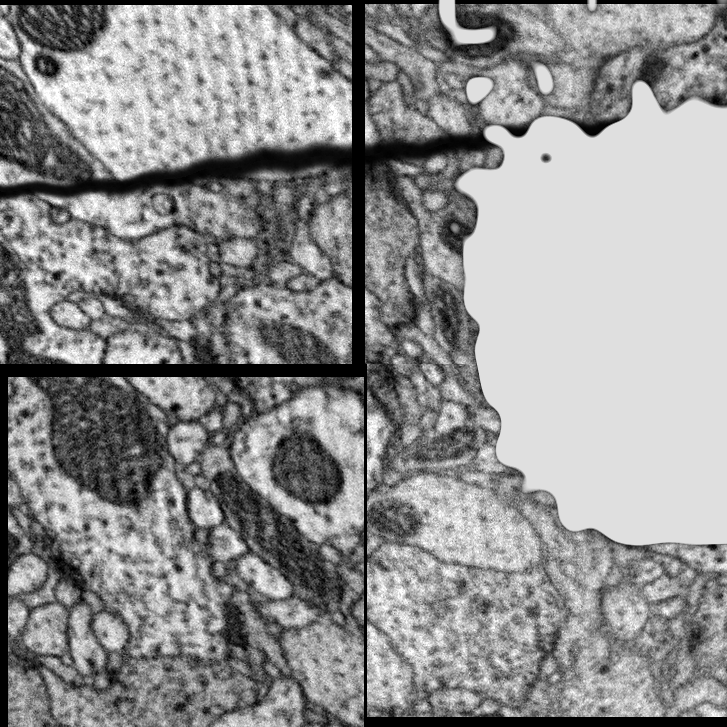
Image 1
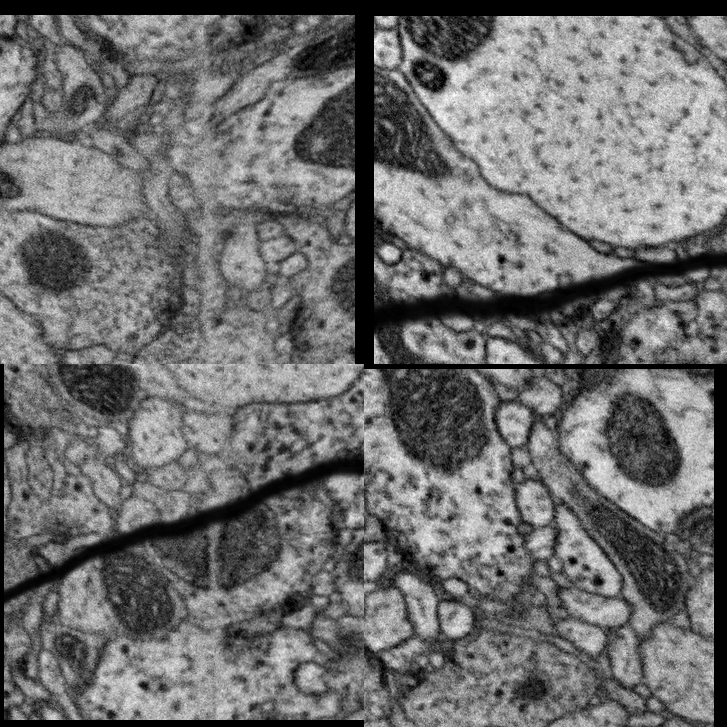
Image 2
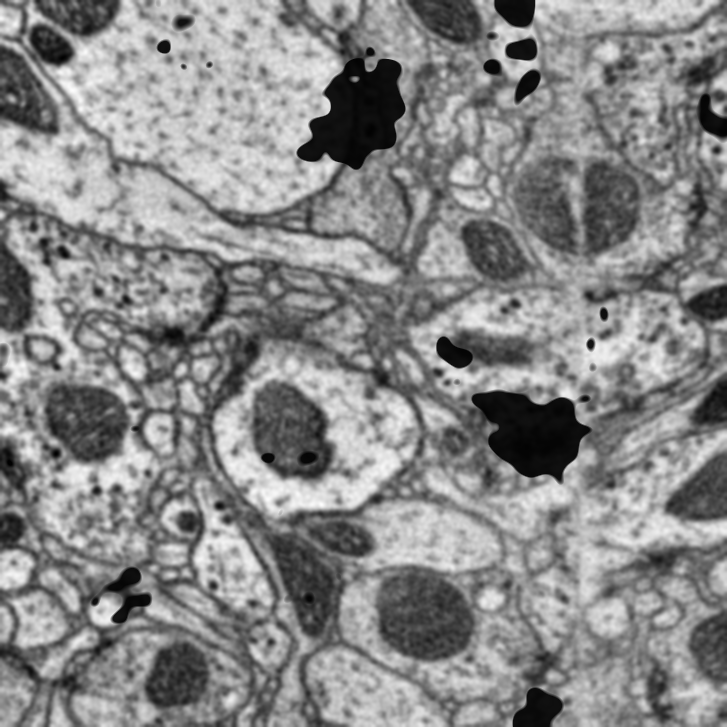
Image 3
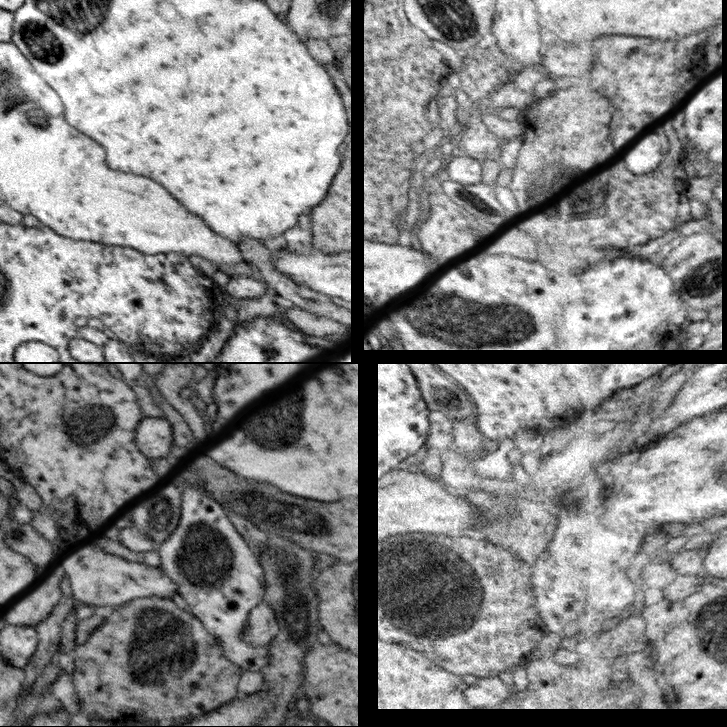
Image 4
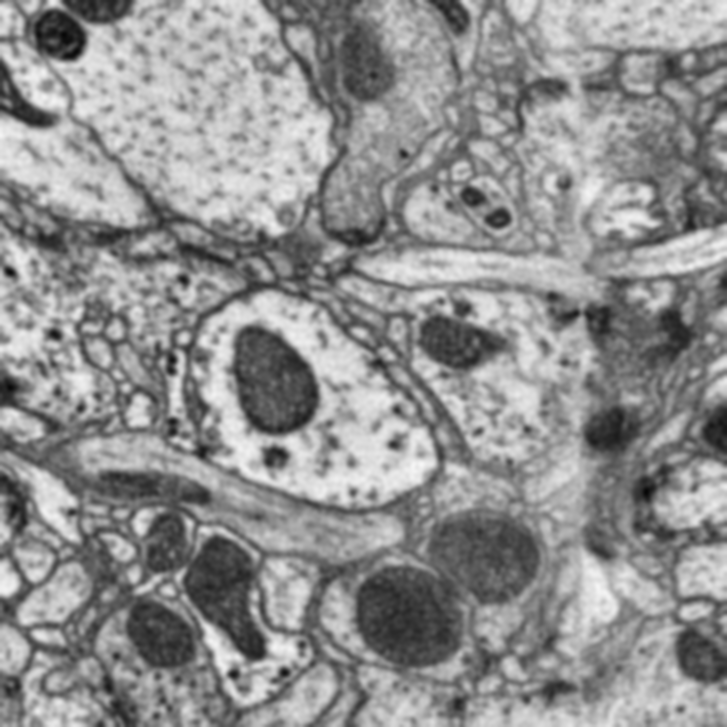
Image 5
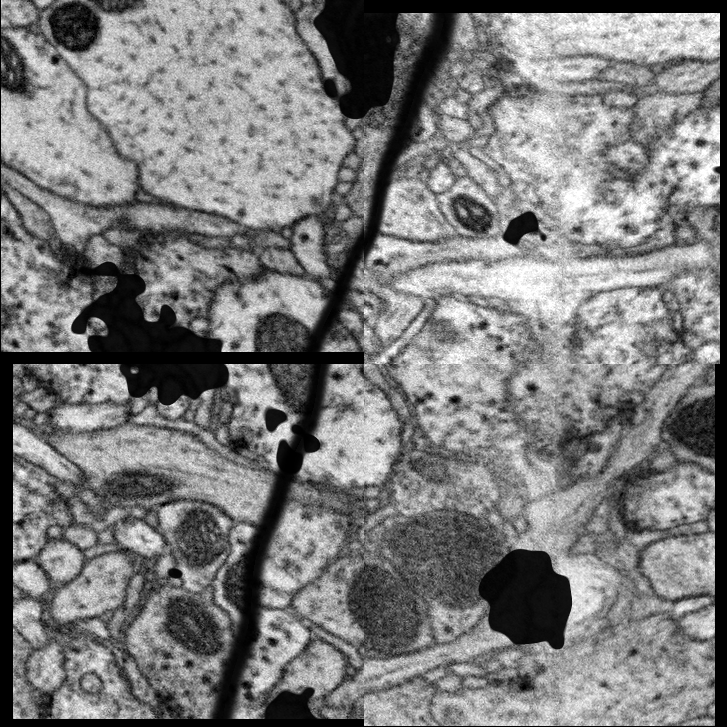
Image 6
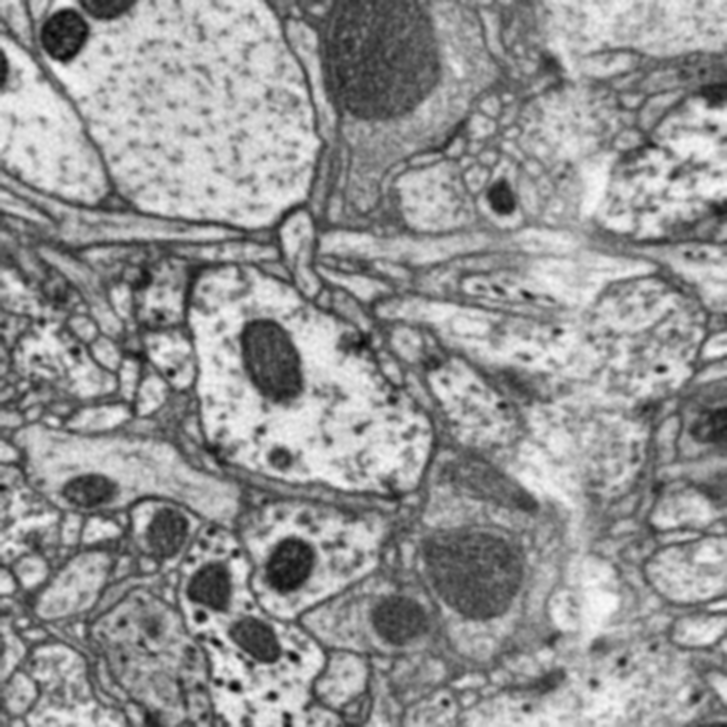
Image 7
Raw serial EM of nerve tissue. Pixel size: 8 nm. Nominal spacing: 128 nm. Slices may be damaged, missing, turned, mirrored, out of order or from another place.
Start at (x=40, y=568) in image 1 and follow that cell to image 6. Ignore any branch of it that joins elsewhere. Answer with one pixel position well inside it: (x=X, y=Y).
(x=26, y=576)

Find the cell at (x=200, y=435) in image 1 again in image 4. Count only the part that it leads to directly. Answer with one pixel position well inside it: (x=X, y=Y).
(x=153, y=437)

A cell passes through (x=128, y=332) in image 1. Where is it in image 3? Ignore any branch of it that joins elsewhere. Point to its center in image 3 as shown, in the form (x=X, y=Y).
(x=132, y=363)

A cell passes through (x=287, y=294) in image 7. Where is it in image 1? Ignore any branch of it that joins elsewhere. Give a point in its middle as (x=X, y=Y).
(x=324, y=462)

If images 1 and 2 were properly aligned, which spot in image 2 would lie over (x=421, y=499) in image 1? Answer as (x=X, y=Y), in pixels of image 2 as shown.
(x=43, y=161)

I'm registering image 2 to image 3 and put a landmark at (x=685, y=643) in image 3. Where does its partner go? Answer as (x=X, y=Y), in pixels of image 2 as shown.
(x=311, y=288)

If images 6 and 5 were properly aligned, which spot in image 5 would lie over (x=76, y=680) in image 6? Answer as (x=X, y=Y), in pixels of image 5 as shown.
(x=44, y=683)

